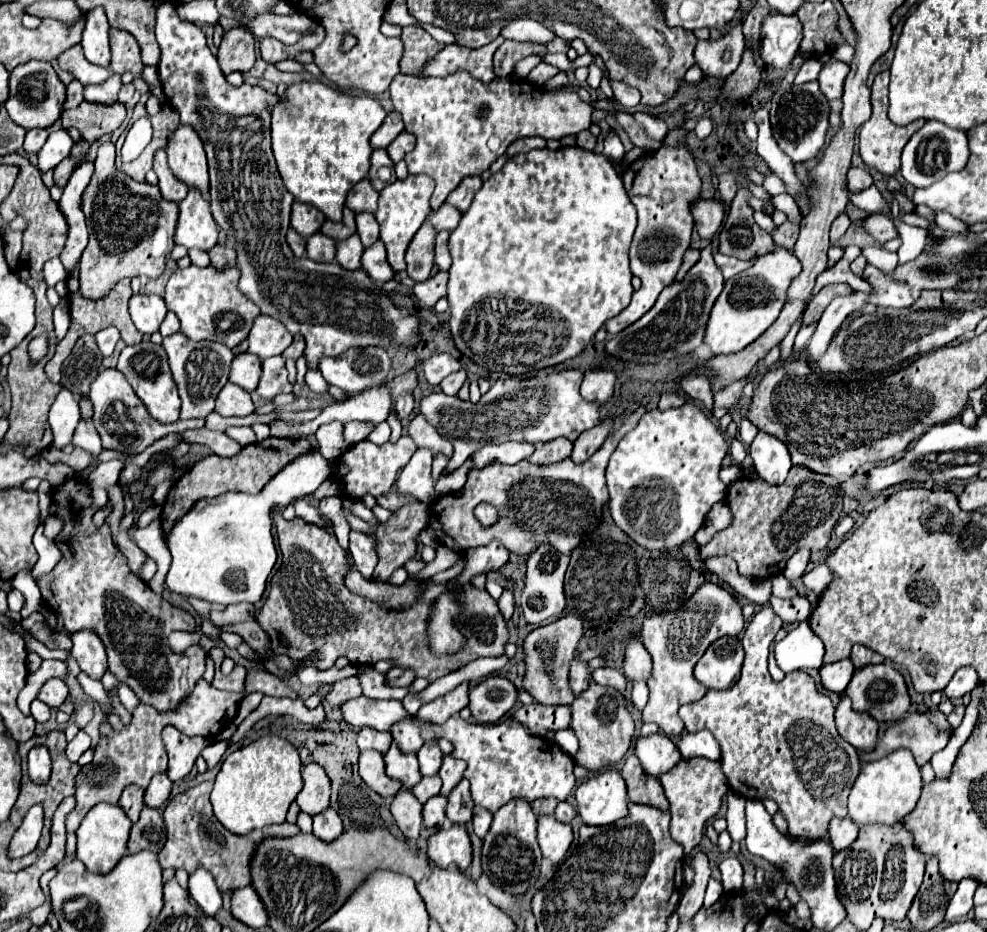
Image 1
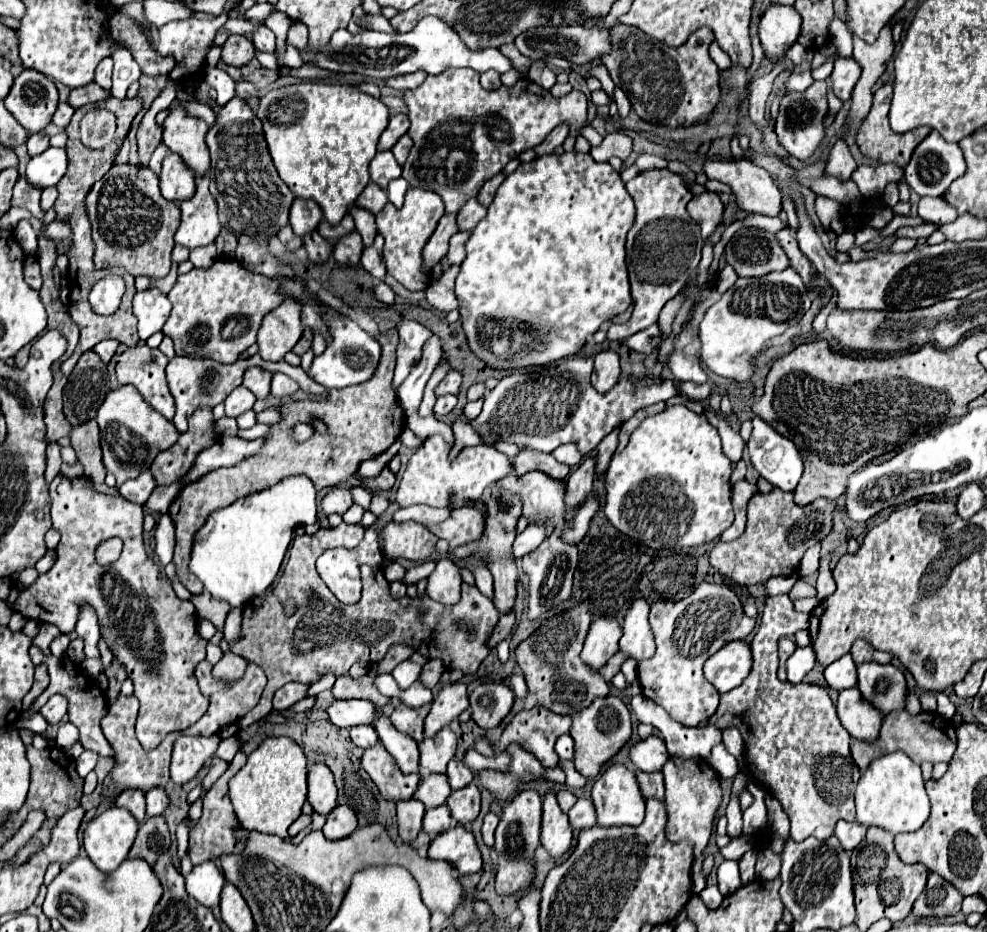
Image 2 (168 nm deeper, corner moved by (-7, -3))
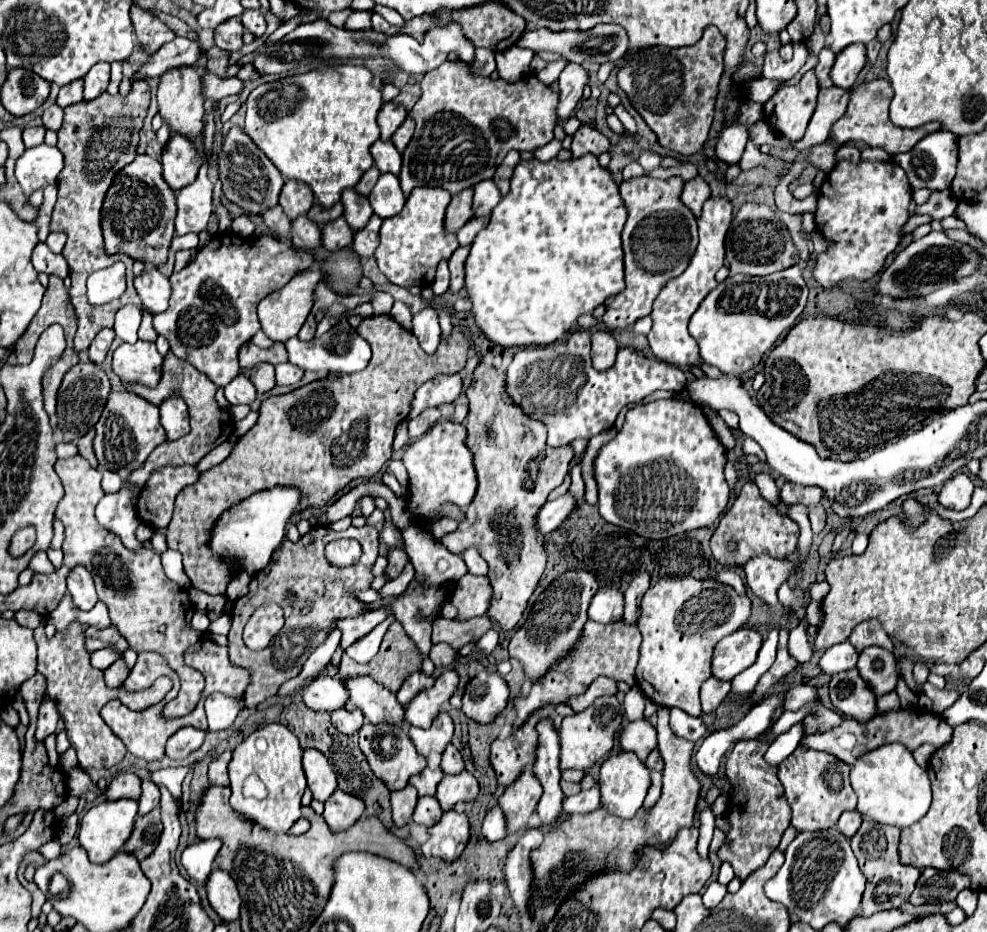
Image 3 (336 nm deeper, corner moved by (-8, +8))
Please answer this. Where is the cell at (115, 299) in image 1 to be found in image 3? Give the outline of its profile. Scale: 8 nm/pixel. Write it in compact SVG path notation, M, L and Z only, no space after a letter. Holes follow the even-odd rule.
M137 80L133 82L131 92L127 96L101 94L97 100L89 104L77 102L73 106L67 106L63 126L57 132L59 136L57 148L63 152L65 166L57 180L59 196L57 196L57 204L51 218L51 230L67 232L67 244L61 254L69 264L69 278L71 278L69 296L71 296L71 304L75 306L75 314L79 318L79 330L75 334L77 352L85 352L99 330L113 326L115 312L123 304L129 304L129 302L141 304L133 288L133 272L131 272L133 260L131 258L127 258L127 270L129 270L127 292L123 292L123 296L111 304L91 306L85 296L85 280L89 278L91 272L115 264L115 256L109 256L103 248L103 234L101 234L103 196L107 194L107 188L111 186L111 180L115 180L117 172L121 172L137 156L139 132L143 128L147 106L149 106L149 84L145 80ZM87 118L101 118L101 124L91 122Z

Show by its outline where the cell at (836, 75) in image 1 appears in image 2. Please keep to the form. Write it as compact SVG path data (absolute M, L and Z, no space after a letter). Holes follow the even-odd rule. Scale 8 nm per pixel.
M838 57L834 61L834 71L830 75L830 83L832 83L834 95L840 101L848 101L858 77L860 77L860 65L854 59Z

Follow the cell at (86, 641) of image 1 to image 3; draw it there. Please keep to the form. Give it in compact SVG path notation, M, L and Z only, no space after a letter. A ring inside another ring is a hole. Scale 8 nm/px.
M81 566L71 568L71 572L67 576L67 590L73 596L75 606L81 610L91 610L97 604L93 576L87 572L87 568L81 568Z

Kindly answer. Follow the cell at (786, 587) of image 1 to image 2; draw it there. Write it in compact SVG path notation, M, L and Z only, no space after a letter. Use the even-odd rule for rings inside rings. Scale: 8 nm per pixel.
M798 579L796 585L792 587L792 591L788 593L790 597L814 597L816 589L812 585L808 585L804 579Z

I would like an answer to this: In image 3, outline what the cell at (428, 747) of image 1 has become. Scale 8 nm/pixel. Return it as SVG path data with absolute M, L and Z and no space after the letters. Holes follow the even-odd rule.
M443 712L443 714L439 714L433 720L431 728L427 728L427 730L411 726L409 736L411 736L415 748L419 750L419 754L423 754L423 756L429 756L431 752L439 752L441 754L443 748L453 738L453 720L449 718L449 714Z

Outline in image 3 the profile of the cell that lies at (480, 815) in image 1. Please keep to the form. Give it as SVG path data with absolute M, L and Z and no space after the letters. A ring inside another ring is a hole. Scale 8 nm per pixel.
M493 806L487 816L485 816L485 822L483 822L483 834L489 842L495 842L495 840L503 840L507 836L507 824L505 824L505 816L501 812L499 806Z

